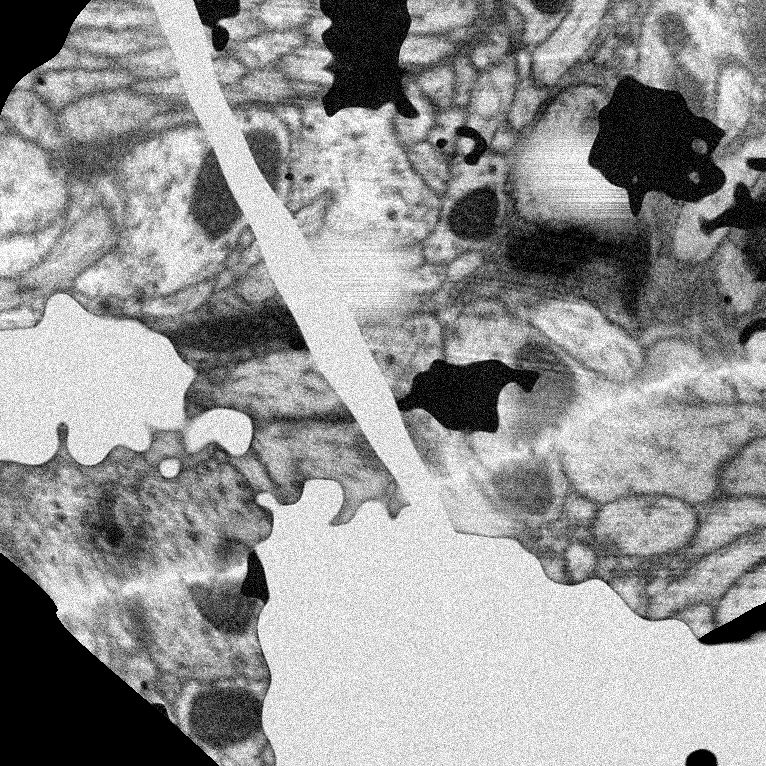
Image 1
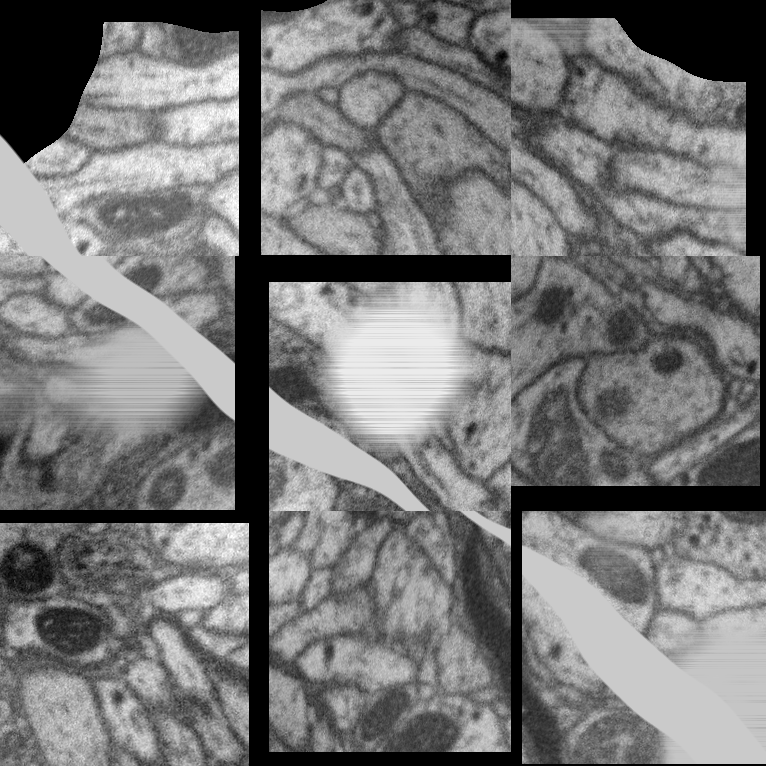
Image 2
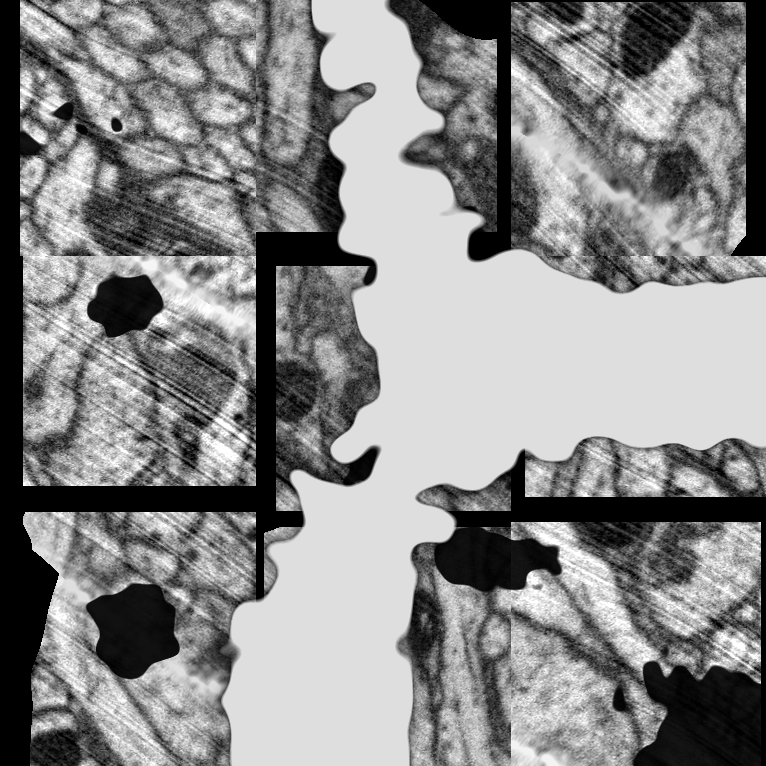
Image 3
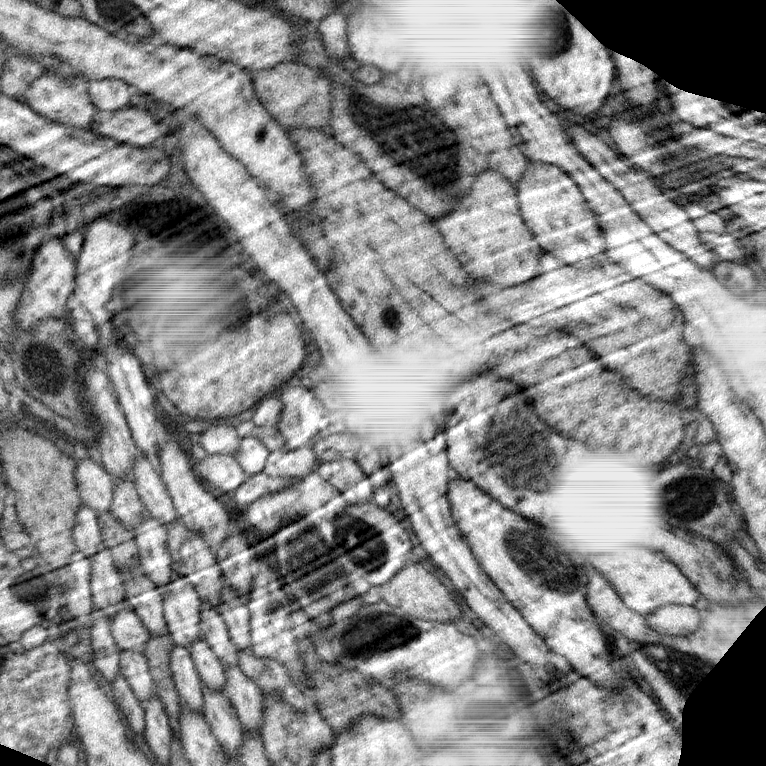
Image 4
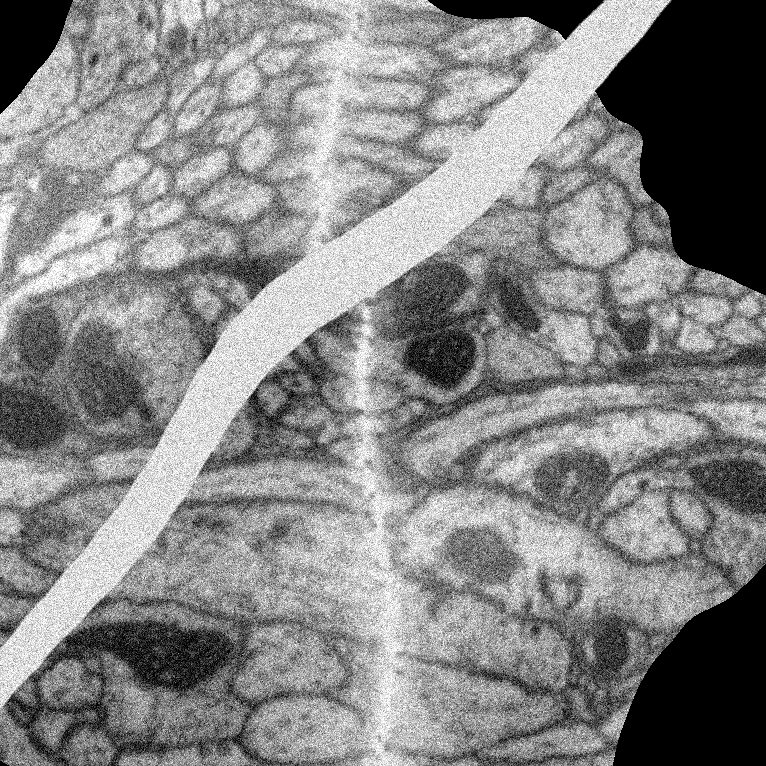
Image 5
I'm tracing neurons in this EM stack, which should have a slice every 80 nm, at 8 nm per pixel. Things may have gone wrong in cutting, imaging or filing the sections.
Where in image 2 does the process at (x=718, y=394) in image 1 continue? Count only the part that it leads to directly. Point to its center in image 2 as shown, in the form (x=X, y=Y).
(x=358, y=195)

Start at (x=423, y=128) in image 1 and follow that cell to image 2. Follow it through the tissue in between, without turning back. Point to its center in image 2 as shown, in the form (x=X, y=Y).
(x=372, y=668)

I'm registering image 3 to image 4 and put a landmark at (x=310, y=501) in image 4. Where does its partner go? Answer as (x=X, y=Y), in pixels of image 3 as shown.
(x=55, y=216)

